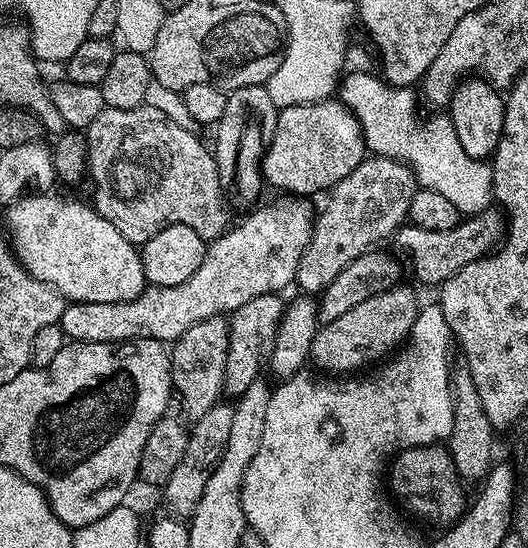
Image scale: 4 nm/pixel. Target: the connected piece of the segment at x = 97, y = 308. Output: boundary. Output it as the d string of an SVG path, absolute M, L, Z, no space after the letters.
M281 195L278 196L278 201L271 205L265 206L259 210L258 213L250 215L246 221L241 221L232 226L224 235L213 238L205 247L205 254L203 255L203 263L199 263L199 271L195 271L195 275L191 275L191 279L187 279L184 283L175 283L175 287L159 287L158 285L146 284L145 290L141 292L138 297L131 299L127 303L83 303L82 301L74 301L66 304L63 315L60 319L61 329L65 332L66 338L70 342L86 341L87 343L115 343L116 341L136 341L137 338L151 339L152 341L159 341L162 343L172 343L178 337L183 335L183 331L187 331L187 327L195 327L197 321L203 319L211 319L212 317L220 317L222 315L232 314L233 310L243 307L243 303L247 303L251 299L255 299L259 295L267 295L268 293L280 294L281 289L285 289L296 282L296 269L300 263L300 257L304 253L304 249L308 245L308 241L312 237L313 226L315 222L315 210L313 211L312 200L306 199L301 195Z

